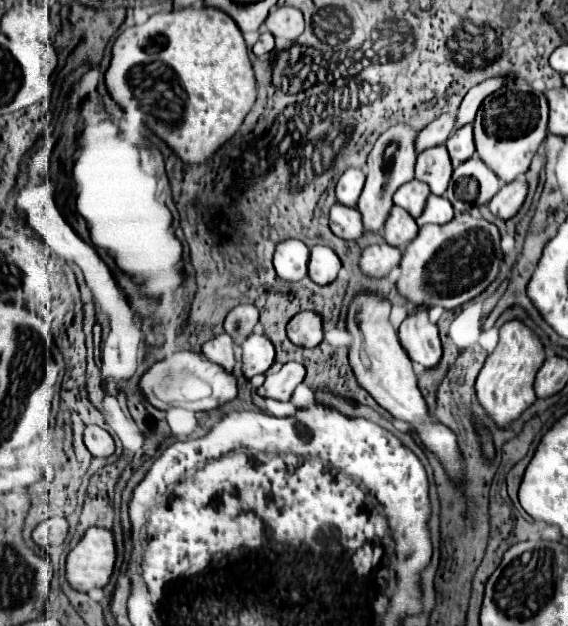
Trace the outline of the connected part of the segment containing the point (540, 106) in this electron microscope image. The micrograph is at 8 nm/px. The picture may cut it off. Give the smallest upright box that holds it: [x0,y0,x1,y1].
[474,80,548,184]

